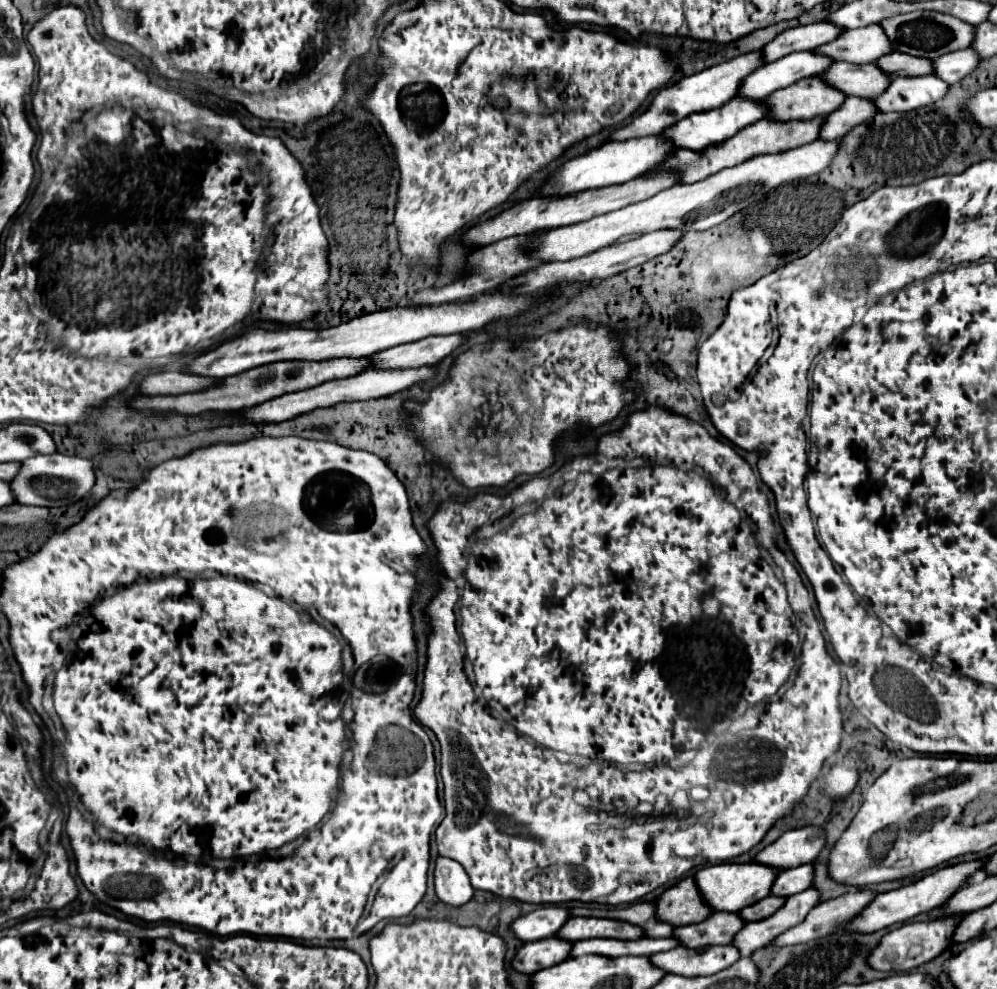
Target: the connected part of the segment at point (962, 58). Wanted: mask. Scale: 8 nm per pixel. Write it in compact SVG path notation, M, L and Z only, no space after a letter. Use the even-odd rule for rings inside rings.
M972 49L948 53L948 55L932 61L932 65L936 65L934 75L940 77L942 81L946 81L948 85L962 81L968 73L972 73L972 69L976 69L978 63L980 63L980 57Z

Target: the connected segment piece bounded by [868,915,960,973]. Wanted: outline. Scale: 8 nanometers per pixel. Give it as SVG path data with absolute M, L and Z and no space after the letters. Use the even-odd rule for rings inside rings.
M956 915L956 917L948 917L948 919L930 919L924 923L906 923L906 925L894 929L882 937L882 941L876 945L876 949L868 955L868 965L872 965L872 969L876 969L876 971L900 973L900 971L914 969L922 963L928 963L934 957L938 957L944 949L948 949L954 927L958 925L958 921L960 921L960 917ZM912 947L920 947L920 953L910 955Z

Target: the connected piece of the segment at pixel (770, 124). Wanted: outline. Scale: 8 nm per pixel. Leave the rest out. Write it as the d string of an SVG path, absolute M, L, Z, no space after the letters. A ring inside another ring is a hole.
M816 117L812 121L790 121L790 123L760 119L752 125L746 125L744 129L740 129L740 133L736 133L728 141L722 141L720 145L710 145L708 149L702 149L702 151L680 149L680 153L676 153L676 157L672 157L672 161L668 161L668 165L660 165L660 169L672 169L672 165L684 165L684 181L680 181L680 183L696 183L700 179L706 179L710 175L718 173L720 169L740 165L756 155L782 153L788 149L796 149L808 141L816 141L822 123L824 123L824 117Z

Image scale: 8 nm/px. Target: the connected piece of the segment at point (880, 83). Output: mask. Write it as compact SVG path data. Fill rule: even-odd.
M844 61L832 63L830 69L820 73L820 79L848 97L866 97L866 99L876 97L890 83L890 77L880 69L876 69L876 65L854 65Z

